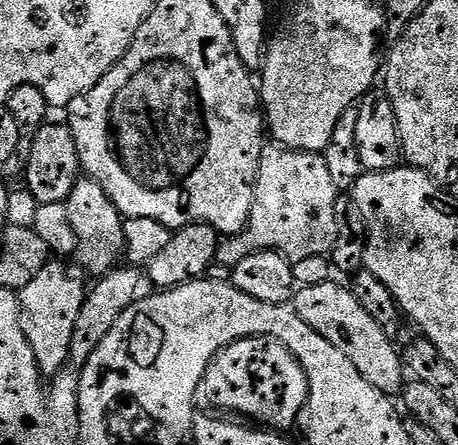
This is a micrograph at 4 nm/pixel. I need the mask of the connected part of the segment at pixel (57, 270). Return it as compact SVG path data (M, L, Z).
M47 262L43 269L39 269L39 273L35 273L32 281L19 292L21 300L19 321L23 329L23 337L27 337L31 345L31 353L35 353L37 368L45 377L52 377L66 370L70 362L71 332L75 329L75 321L79 321L79 309L83 309L87 290L86 284L83 285L79 280L72 279L61 263L64 262Z

